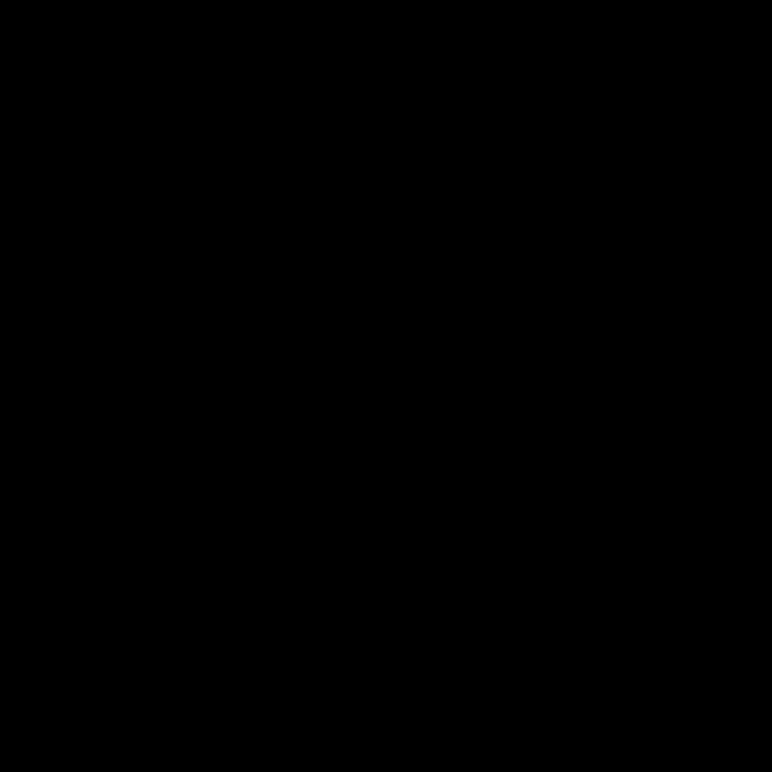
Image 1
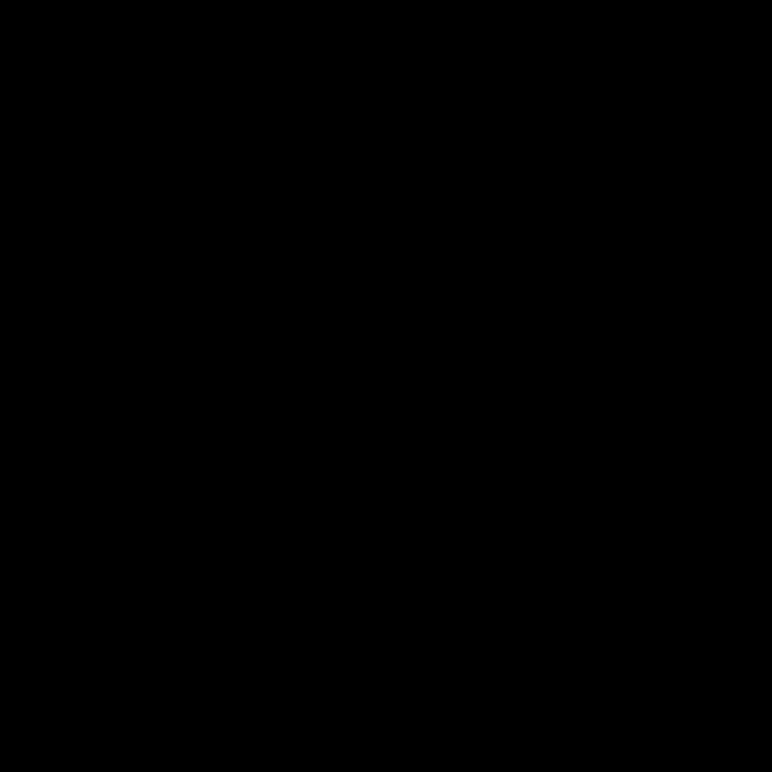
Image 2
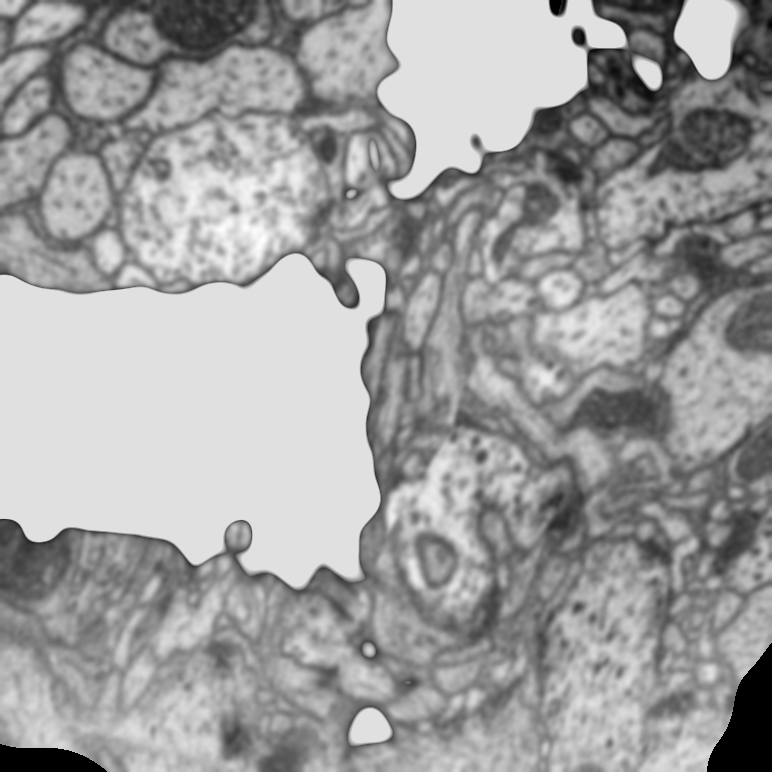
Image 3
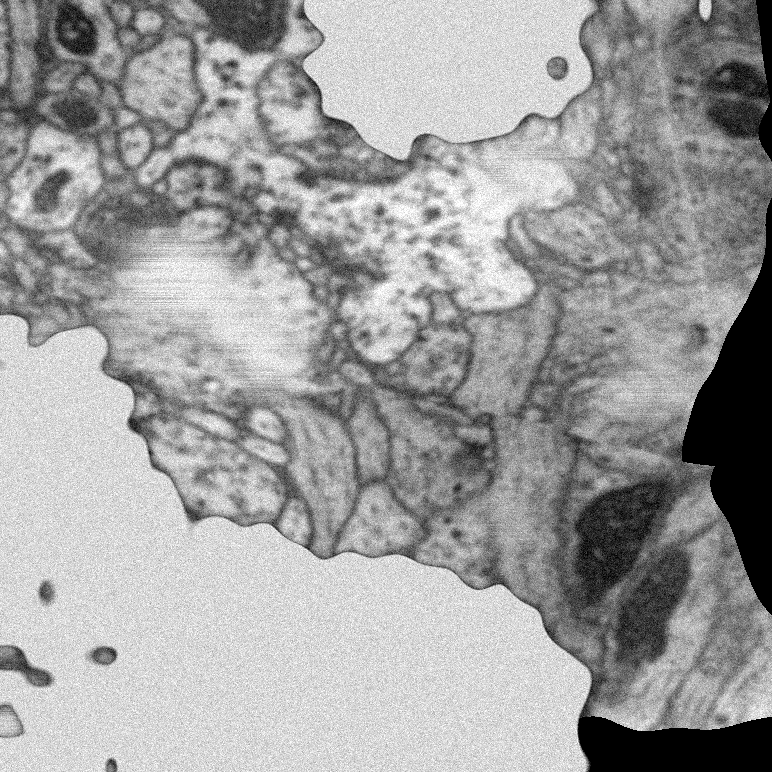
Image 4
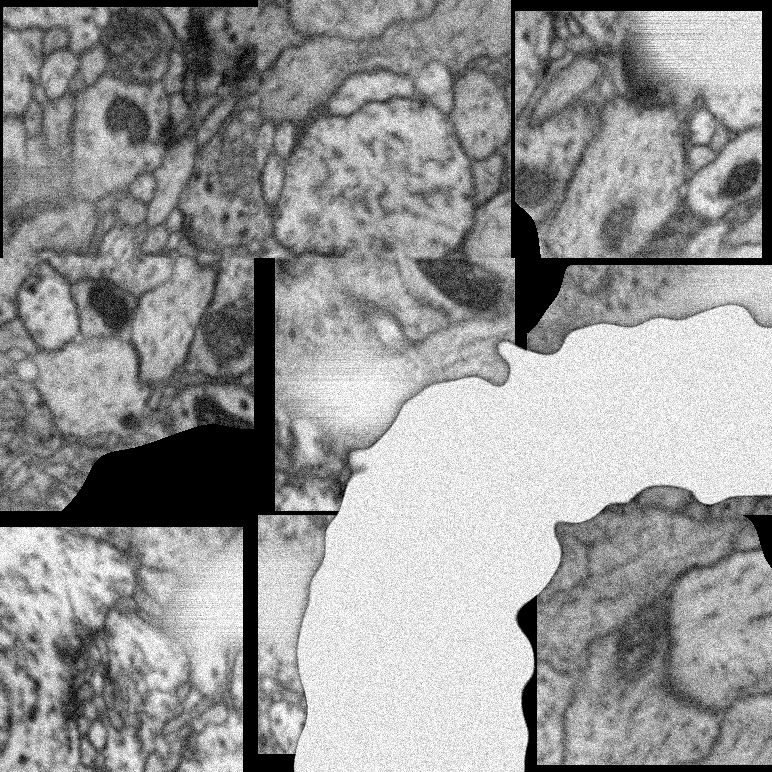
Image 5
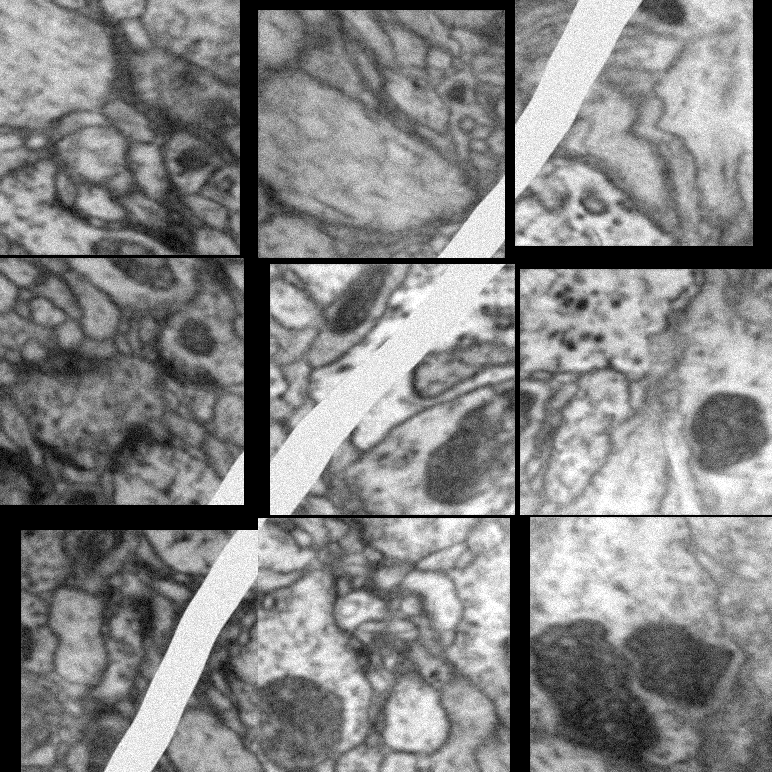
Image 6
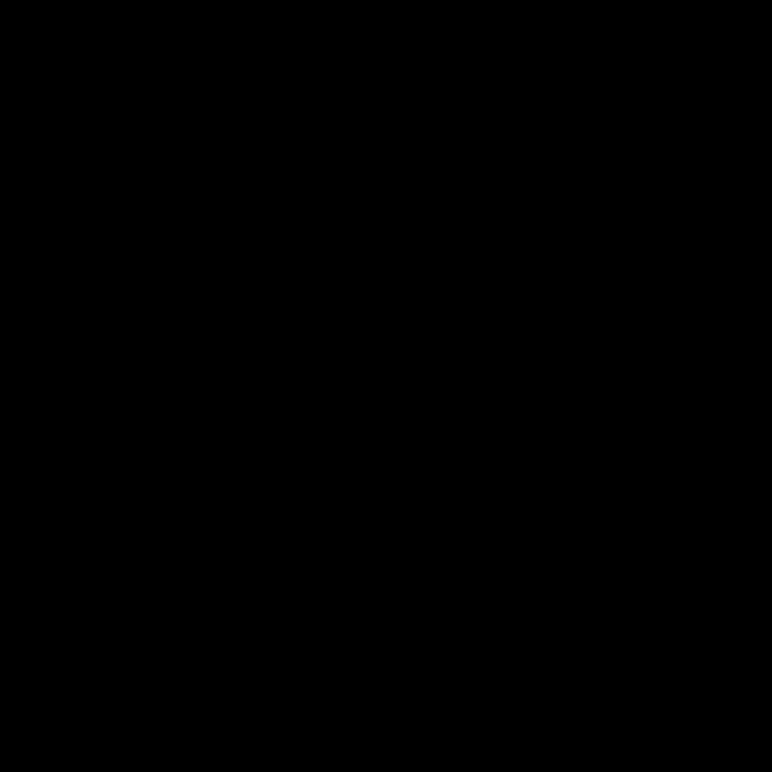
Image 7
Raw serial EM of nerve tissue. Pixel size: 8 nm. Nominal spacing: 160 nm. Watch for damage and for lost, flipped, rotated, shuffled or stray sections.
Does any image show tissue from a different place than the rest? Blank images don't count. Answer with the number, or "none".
none

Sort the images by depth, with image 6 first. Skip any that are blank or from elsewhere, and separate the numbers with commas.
6, 3, 5, 4

